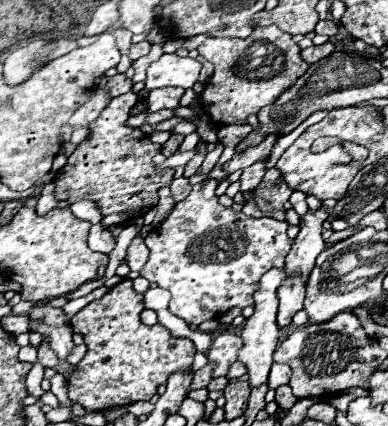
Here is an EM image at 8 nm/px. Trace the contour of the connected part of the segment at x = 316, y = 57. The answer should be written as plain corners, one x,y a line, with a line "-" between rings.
325,43
325,45
319,45
319,47
315,47
315,45
313,45
313,47
309,47
309,49
303,49
303,51
301,51
301,57
303,57
305,61
317,63
317,61
321,61
321,59
329,57
333,51
335,51
333,43

